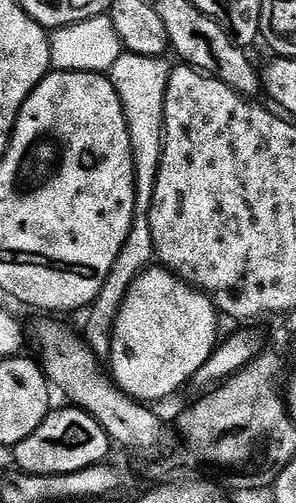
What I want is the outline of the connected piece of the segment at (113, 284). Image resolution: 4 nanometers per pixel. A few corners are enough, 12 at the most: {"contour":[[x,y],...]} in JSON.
{"contour":[[124,52],[111,80],[136,169],[136,218],[86,338],[109,345],[126,292],[154,262],[148,216],[164,151],[164,58]]}

